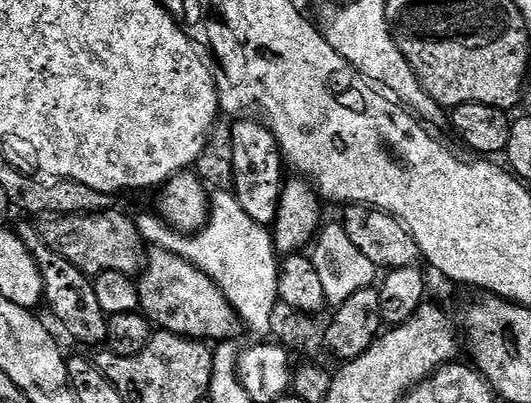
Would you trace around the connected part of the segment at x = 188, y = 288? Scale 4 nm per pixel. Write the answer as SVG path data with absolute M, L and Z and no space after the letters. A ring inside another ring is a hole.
M148 250L137 284L138 310L160 331L184 335L186 339L227 341L232 338L235 327L240 326L239 317L223 290L208 275L172 251Z

